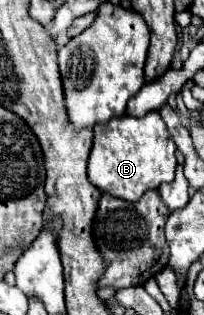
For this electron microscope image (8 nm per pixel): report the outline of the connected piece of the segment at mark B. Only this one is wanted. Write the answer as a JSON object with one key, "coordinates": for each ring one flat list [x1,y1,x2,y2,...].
{"coordinates":[[149,112,141,118,111,118,105,126,95,126,93,132,95,140,89,154,89,180,101,192,127,202,137,202,147,190,155,190,163,182,173,182,177,146,173,138,169,138,169,130,157,112]]}

